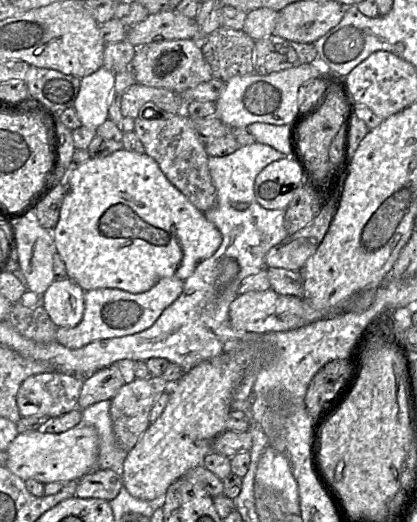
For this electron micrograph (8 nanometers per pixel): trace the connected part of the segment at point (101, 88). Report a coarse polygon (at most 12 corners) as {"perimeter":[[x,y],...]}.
{"perimeter":[[115,75],[81,78],[74,108],[82,126],[108,118]]}

